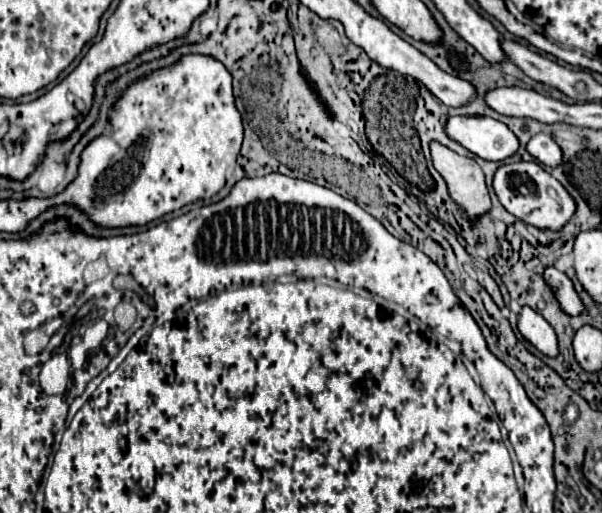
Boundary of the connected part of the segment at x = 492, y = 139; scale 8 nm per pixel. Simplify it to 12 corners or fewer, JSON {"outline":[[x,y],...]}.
{"outline":[[449,117],[449,139],[487,161],[519,147],[493,117]]}

